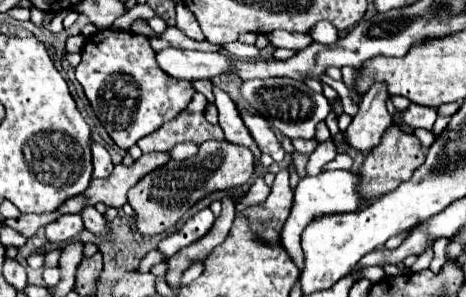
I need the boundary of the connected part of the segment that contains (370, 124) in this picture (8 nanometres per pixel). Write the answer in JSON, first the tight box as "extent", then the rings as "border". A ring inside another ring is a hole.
{"extent":[344,83,392,151],"border":[[[376,83],[362,99],[360,99],[360,111],[344,131],[346,143],[358,151],[370,151],[380,141],[384,131],[392,125],[392,117],[386,111],[386,87],[382,83]]]}

